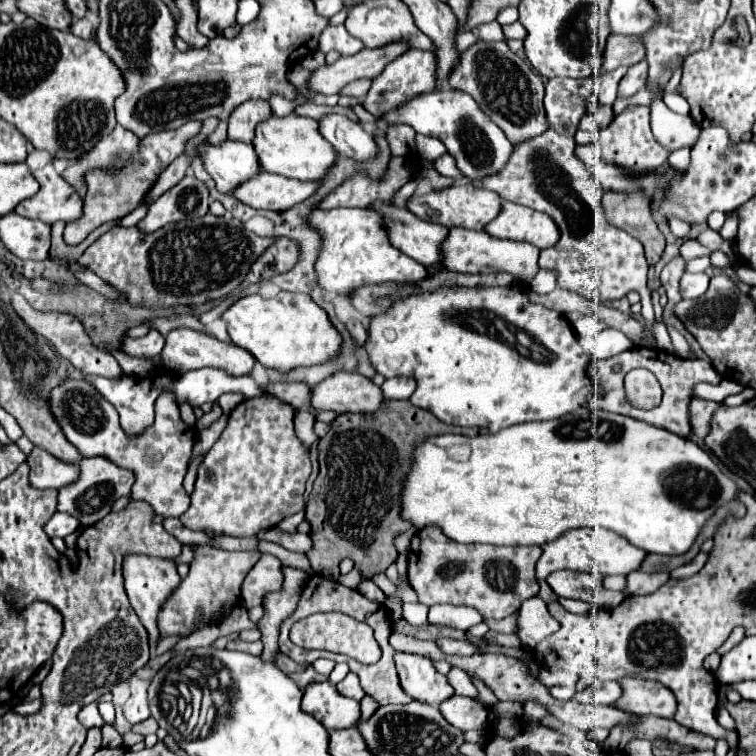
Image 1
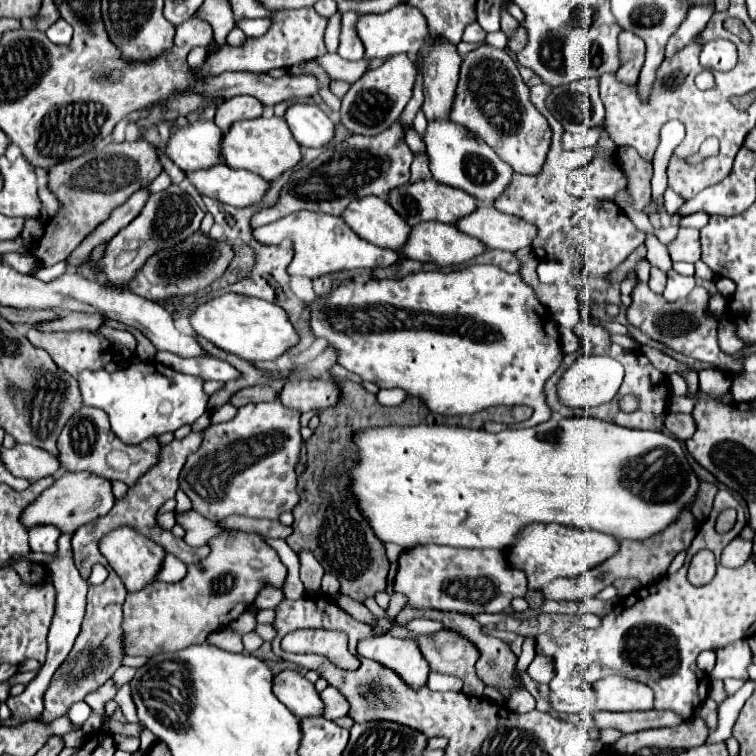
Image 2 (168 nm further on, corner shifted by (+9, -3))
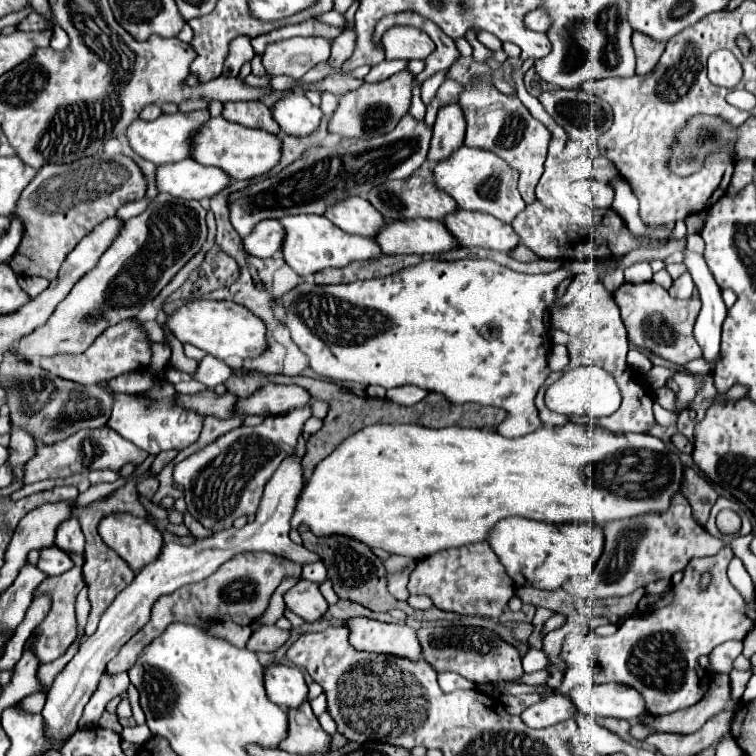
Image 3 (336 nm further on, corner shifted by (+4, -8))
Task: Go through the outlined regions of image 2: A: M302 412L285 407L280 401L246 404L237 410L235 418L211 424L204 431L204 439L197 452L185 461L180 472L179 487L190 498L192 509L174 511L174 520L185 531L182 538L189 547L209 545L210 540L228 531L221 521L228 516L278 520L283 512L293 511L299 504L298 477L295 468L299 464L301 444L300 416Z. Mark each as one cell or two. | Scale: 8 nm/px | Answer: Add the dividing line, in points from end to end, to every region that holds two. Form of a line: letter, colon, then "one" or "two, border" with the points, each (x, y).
A: two, border (192, 509), (206, 517), (219, 523)

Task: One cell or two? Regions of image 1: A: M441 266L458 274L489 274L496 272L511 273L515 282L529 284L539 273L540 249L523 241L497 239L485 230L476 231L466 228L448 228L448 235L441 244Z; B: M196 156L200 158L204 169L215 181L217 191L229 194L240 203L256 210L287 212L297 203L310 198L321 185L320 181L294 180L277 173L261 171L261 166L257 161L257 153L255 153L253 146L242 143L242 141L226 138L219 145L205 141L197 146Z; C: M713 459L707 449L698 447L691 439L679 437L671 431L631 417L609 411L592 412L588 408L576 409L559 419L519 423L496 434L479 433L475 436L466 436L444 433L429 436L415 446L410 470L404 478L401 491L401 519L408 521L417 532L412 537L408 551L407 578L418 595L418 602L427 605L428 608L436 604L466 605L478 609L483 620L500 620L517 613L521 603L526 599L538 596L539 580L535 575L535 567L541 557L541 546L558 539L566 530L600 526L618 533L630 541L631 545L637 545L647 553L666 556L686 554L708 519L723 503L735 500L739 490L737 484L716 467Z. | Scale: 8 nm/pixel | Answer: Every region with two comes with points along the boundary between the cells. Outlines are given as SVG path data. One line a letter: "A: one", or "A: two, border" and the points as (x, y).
A: one
B: two, border (261, 171), (242, 181), (229, 194)
C: two, border (416, 531), (424, 526), (434, 525), (452, 540), (464, 544), (487, 543), (540, 546)

